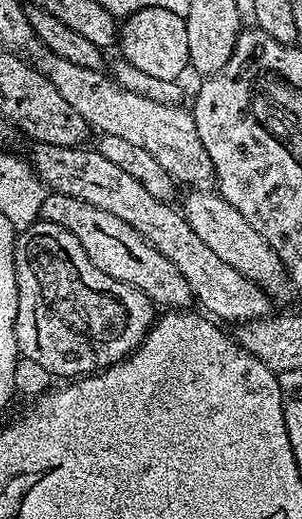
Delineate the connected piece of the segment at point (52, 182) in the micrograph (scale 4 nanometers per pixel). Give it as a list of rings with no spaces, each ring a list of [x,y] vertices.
[[[36,142],[30,148],[29,161],[48,191],[85,200],[125,220],[125,224],[129,224],[129,228],[133,228],[146,242],[153,244],[161,256],[169,256],[169,260],[177,264],[181,276],[189,280],[194,301],[200,302],[204,306],[202,309],[212,319],[223,324],[238,324],[251,322],[254,318],[266,318],[272,313],[272,299],[261,287],[253,284],[249,276],[241,276],[237,268],[225,264],[225,260],[219,259],[203,243],[201,236],[189,228],[182,213],[176,207],[174,210],[171,202],[162,202],[157,200],[157,196],[145,192],[145,188],[141,188],[133,176],[117,168],[117,164],[105,160],[98,148],[87,150],[83,146],[58,146],[44,142]]]

